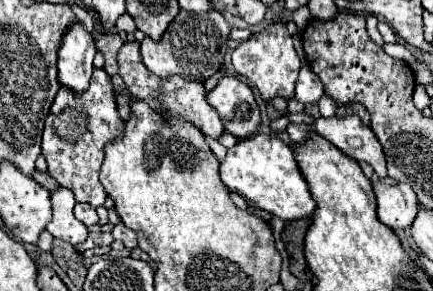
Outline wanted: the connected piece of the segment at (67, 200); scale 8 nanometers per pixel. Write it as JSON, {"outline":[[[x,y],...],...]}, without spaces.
{"outline":[[[59,187],[57,191],[53,191],[51,193],[53,217],[45,229],[57,239],[63,239],[71,245],[79,245],[87,239],[87,227],[75,219],[73,207],[75,207],[75,199],[69,189]]]}

